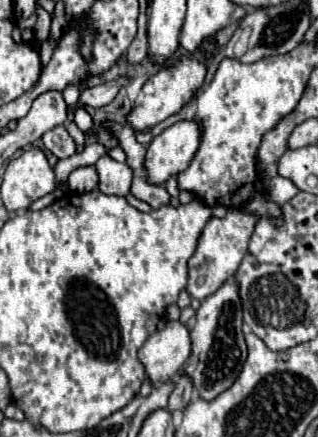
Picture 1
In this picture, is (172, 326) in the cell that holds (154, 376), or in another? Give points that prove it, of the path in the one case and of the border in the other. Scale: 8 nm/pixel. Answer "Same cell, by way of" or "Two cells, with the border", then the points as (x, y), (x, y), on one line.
Same cell, by way of (149, 368)

